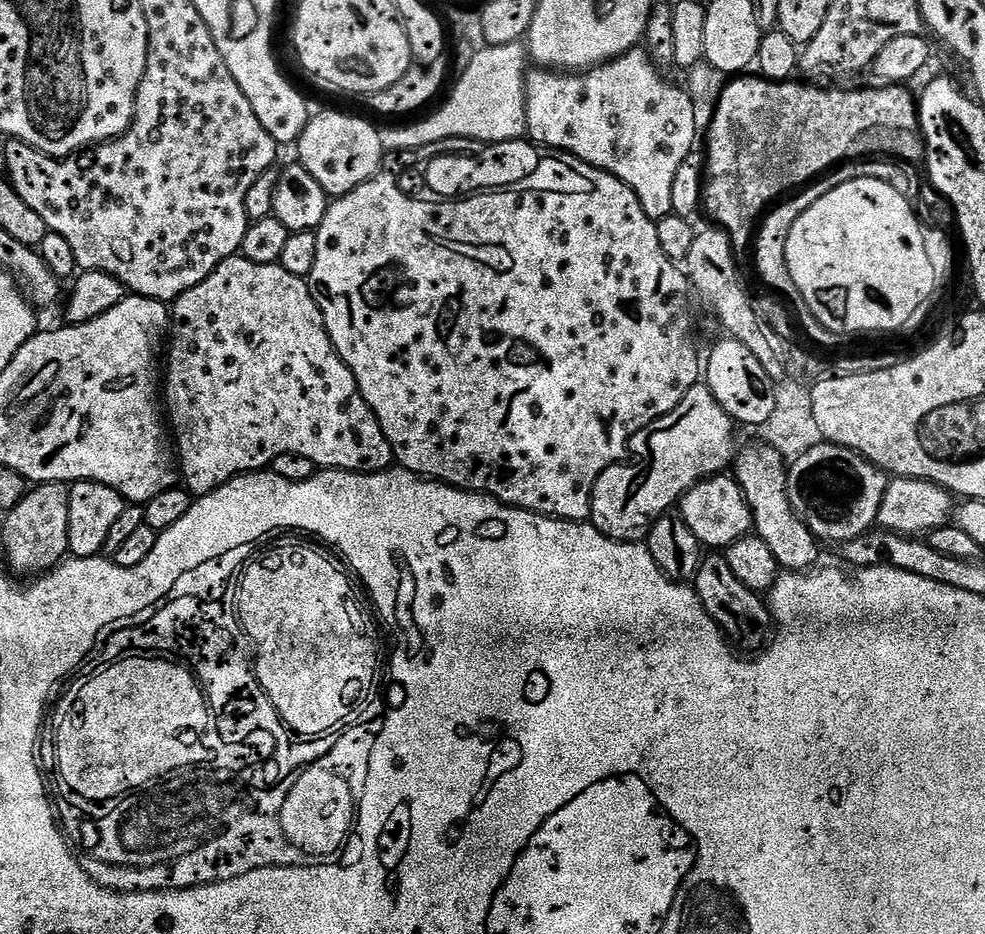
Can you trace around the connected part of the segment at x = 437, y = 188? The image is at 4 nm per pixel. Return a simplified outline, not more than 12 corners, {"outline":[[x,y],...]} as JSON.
{"outline":[[524,138],[333,199],[405,472],[584,522],[701,383],[632,189]]}

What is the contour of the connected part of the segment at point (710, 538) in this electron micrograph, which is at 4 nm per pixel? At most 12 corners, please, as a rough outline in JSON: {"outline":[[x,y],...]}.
{"outline":[[728,474],[695,484],[678,514],[708,550],[754,528],[752,507]]}

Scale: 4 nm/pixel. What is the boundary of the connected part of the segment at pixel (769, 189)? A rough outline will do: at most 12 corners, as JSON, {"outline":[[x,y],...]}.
{"outline":[[744,74],[706,124],[702,208],[749,255],[769,205],[870,130],[915,132],[904,84]]}

